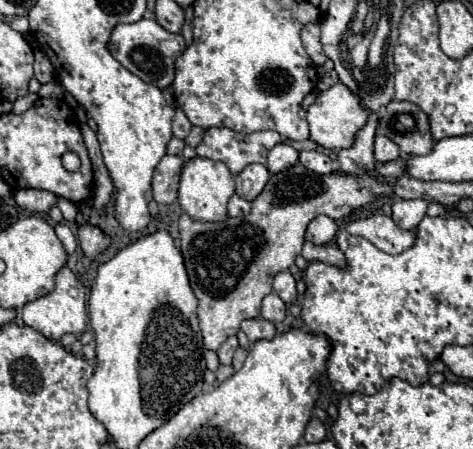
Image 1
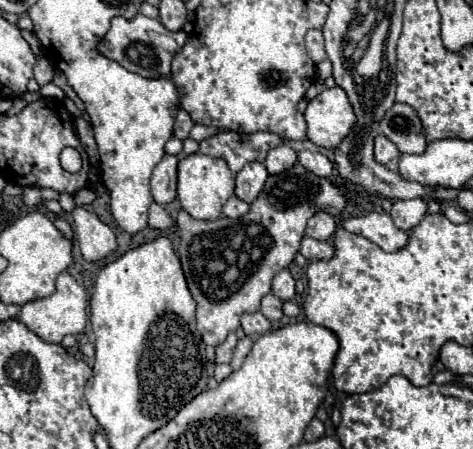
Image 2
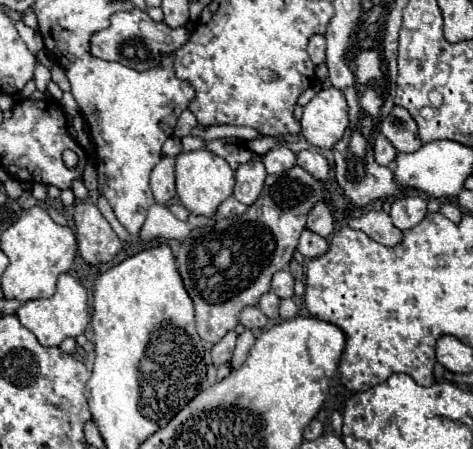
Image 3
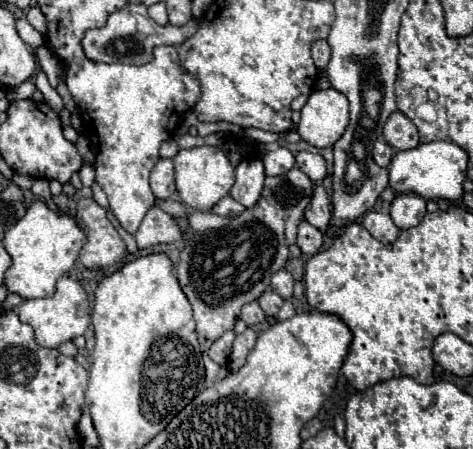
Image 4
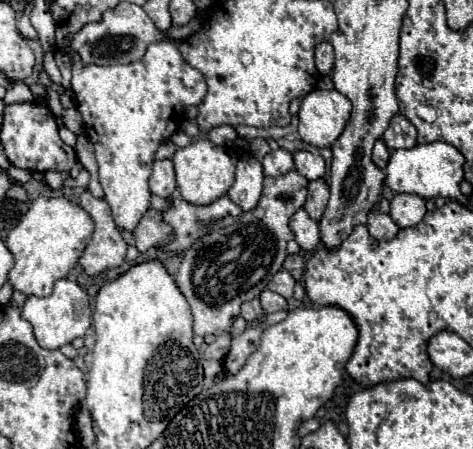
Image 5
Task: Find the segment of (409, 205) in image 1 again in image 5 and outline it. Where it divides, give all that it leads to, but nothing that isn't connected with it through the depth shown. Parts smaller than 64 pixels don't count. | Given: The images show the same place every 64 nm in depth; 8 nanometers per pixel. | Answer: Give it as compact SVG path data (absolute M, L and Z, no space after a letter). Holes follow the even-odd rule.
M396 194L390 202L390 216L400 228L416 226L426 216L426 202L416 194Z

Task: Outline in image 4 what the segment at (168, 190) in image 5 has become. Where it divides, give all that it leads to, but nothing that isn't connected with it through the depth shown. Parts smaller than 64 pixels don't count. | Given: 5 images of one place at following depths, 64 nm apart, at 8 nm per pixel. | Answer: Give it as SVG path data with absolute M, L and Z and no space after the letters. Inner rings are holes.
M160 158L150 174L150 188L156 198L166 200L172 198L176 192L174 186L174 162L168 158Z

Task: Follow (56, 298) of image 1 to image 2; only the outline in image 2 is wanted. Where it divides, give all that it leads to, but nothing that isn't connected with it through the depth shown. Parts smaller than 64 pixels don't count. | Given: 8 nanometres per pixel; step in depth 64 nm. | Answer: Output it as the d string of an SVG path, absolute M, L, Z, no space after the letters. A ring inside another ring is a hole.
M62 272L62 274L58 274L58 288L56 288L56 292L52 296L40 298L40 300L32 300L32 302L26 302L22 306L20 322L24 322L42 340L60 344L66 334L82 334L84 332L86 320L88 320L86 308L88 308L86 290L68 272Z

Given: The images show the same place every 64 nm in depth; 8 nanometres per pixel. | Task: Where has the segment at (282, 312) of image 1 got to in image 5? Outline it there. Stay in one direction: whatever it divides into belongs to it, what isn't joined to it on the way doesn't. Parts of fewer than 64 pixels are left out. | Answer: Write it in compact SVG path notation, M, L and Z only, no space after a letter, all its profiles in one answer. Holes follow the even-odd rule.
M264 290L264 292L260 294L260 304L262 304L262 308L264 308L266 314L288 308L286 298L282 298L280 294L276 294L276 292L272 292L272 290Z

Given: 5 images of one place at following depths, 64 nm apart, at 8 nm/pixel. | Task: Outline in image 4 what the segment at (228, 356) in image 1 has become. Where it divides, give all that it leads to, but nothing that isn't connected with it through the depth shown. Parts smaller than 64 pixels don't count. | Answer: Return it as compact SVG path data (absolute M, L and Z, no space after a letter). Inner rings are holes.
M230 330L230 332L226 332L222 338L218 338L218 340L212 342L212 346L210 346L210 350L208 350L208 356L210 356L216 364L224 366L224 364L228 362L228 356L230 356L230 352L232 352L234 336L236 336L236 334Z

